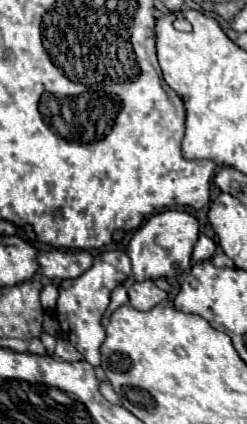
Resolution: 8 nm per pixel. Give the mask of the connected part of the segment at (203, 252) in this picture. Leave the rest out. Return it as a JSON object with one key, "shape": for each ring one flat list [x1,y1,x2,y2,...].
{"shape":[[199,236,195,248,193,248,193,262,209,260,215,254,215,242,207,236]]}

